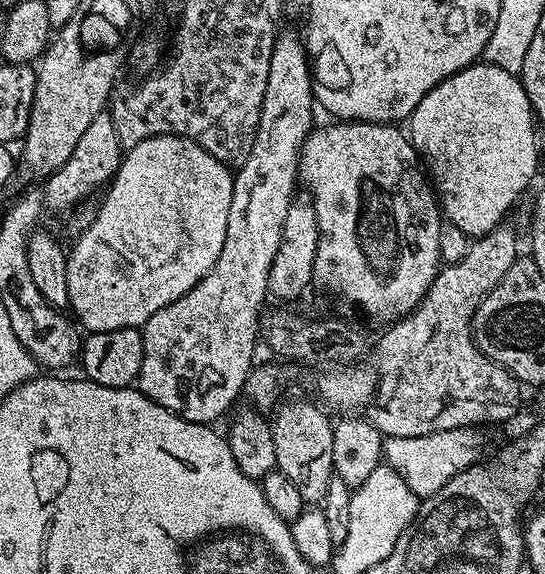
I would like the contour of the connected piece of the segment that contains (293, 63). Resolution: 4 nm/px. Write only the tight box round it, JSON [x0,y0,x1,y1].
[137,34,317,424]

